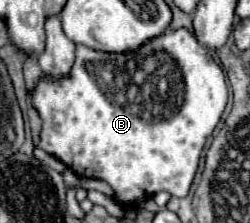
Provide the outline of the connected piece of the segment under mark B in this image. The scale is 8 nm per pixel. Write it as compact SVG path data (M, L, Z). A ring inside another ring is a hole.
M184 27L168 29L148 39L138 51L124 51L122 55L76 45L76 59L70 73L60 77L44 75L32 91L32 107L42 119L38 147L60 159L80 177L104 179L122 205L134 205L158 191L186 197L196 177L204 143L216 129L226 101L224 71L208 49ZM160 99L176 99L176 113L152 105L152 101Z

